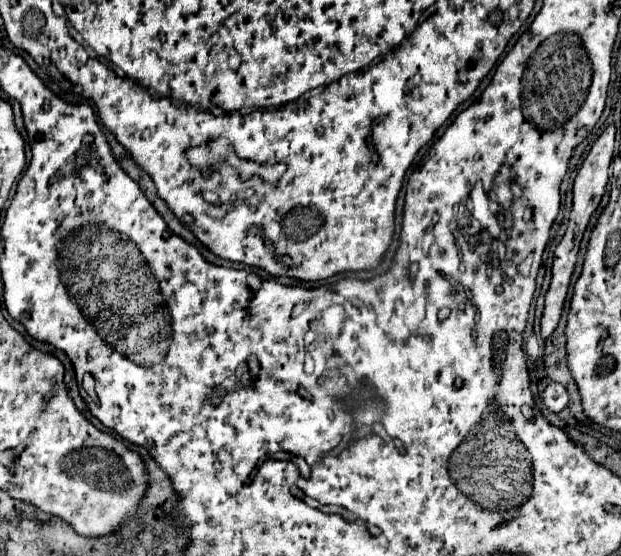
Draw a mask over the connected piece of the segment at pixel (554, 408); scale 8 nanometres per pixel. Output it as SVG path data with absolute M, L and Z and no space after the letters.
M551 382L545 388L545 392L543 392L543 404L545 404L547 410L551 410L551 412L557 414L557 412L561 412L567 406L567 402L569 402L569 394L567 394L567 390L565 390L563 384Z

